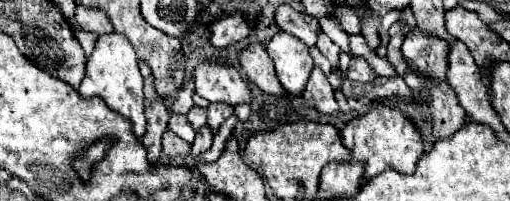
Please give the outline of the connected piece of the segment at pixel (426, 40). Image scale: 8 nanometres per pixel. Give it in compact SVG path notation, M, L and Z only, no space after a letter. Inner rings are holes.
M415 27L405 35L401 51L415 73L445 79L449 67L449 43L445 39L425 35L425 31L419 31L419 27Z

